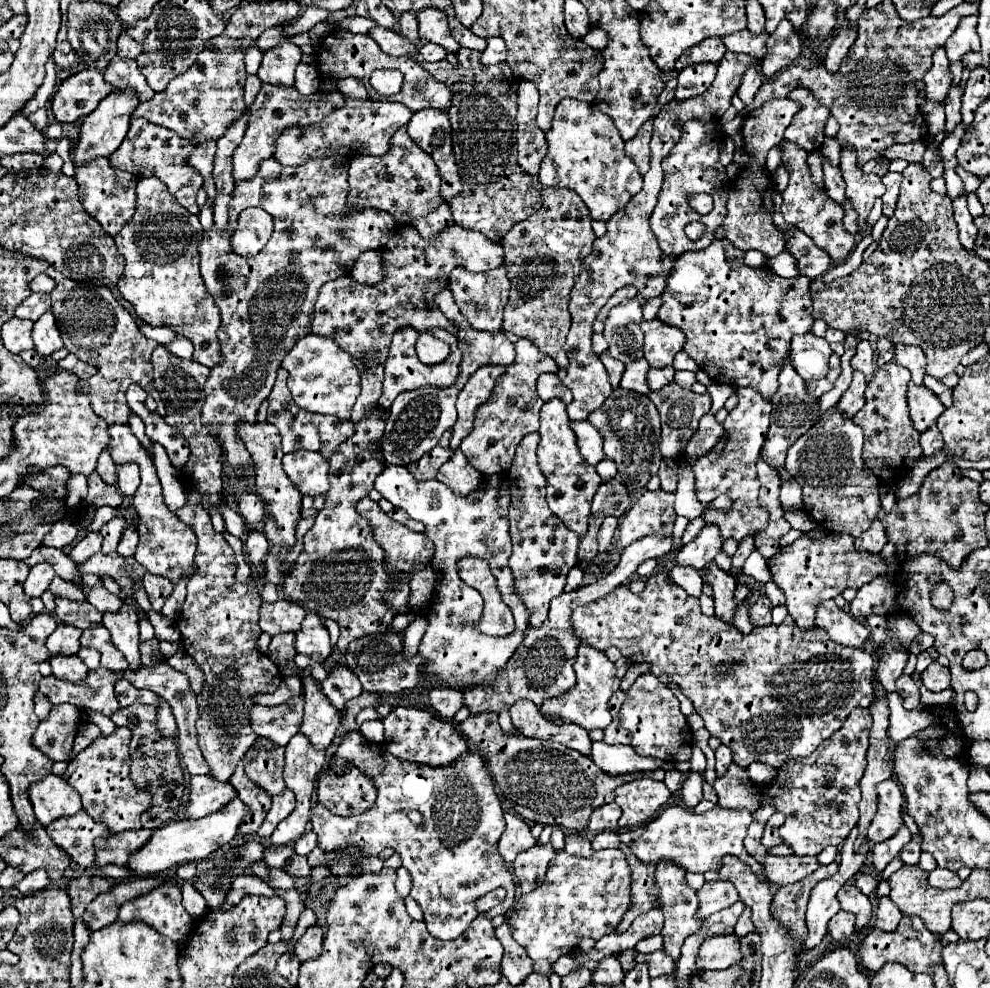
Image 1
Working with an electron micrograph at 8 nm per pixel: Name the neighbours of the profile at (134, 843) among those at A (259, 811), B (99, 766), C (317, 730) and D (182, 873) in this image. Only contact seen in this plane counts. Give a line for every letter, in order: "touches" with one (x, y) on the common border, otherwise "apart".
A: apart
B: touches (126, 830)
C: apart
D: apart

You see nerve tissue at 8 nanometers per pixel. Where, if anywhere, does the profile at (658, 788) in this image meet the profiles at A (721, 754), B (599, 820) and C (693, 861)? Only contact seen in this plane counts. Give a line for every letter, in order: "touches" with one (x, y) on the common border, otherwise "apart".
A: apart
B: touches (620, 815)
C: touches (634, 826)

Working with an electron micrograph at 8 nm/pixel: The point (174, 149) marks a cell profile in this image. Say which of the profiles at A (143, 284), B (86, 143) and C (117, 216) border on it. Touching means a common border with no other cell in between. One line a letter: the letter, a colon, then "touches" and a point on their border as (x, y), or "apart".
A: touches (170, 192)
B: touches (122, 139)
C: touches (122, 169)

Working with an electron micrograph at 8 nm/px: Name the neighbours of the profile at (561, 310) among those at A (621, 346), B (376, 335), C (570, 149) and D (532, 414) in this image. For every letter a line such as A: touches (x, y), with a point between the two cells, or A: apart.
A: apart
B: touches (503, 253)
C: touches (574, 192)
D: touches (540, 350)

